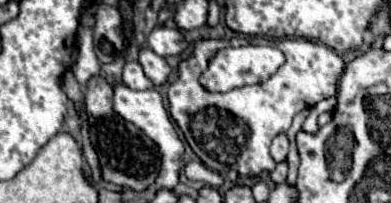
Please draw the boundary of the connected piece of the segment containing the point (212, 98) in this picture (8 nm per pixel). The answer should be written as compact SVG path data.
M239 36L238 39L229 40L228 45L223 40L197 42L193 54L179 64L179 78L169 86L167 98L173 120L183 130L189 146L207 168L219 174L237 170L243 178L257 178L263 172L273 172L275 160L269 154L271 140L289 130L293 116L303 108L315 106L319 100L337 94L337 80L343 74L345 62L339 54L335 54L333 48L321 42L311 42L305 38L269 40L269 44L281 48L287 58L275 76L263 84L235 88L225 94L207 92L199 84L199 76L215 53L228 46L245 44L245 38Z

